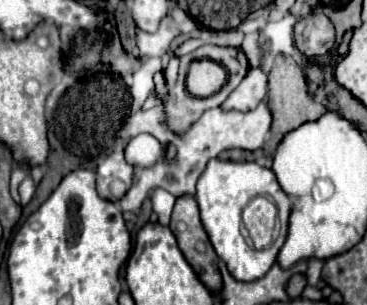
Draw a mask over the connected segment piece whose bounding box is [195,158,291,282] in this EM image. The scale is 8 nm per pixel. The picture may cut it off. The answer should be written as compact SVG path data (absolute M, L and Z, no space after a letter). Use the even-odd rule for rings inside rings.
M213 158L213 160L209 160L205 172L197 180L195 200L197 200L199 212L201 212L201 222L205 226L205 232L209 234L209 240L211 240L217 256L227 264L229 274L241 282L259 280L259 276L265 276L267 270L277 260L277 254L285 242L287 218L289 218L289 210L291 210L291 198L279 188L279 182L277 182L273 170L263 168L257 162L225 162L225 160ZM257 194L271 196L275 200L275 206L277 206L279 218L281 218L279 238L269 248L263 248L263 250L251 248L245 242L245 238L241 236L241 210Z

